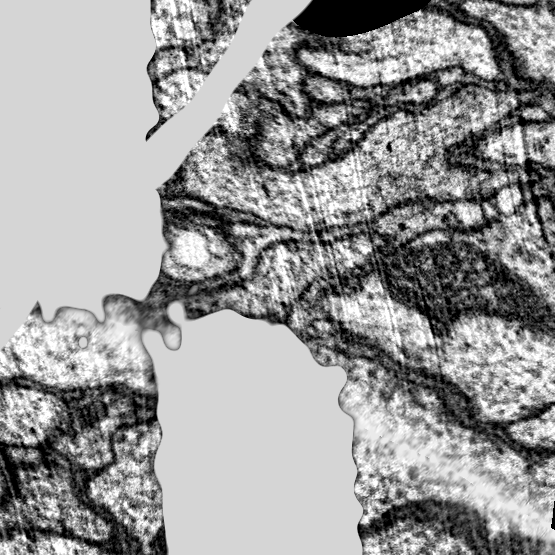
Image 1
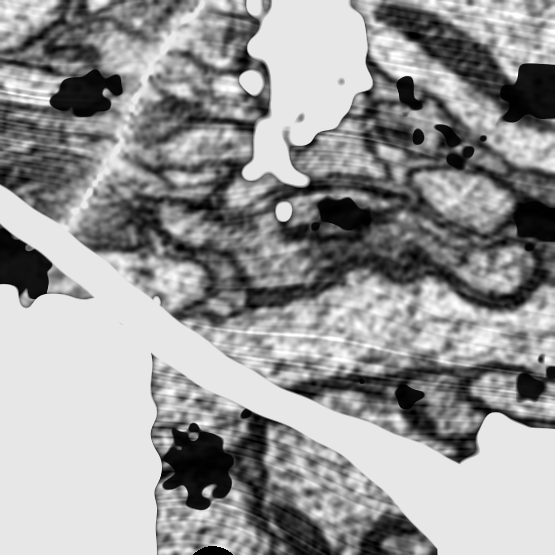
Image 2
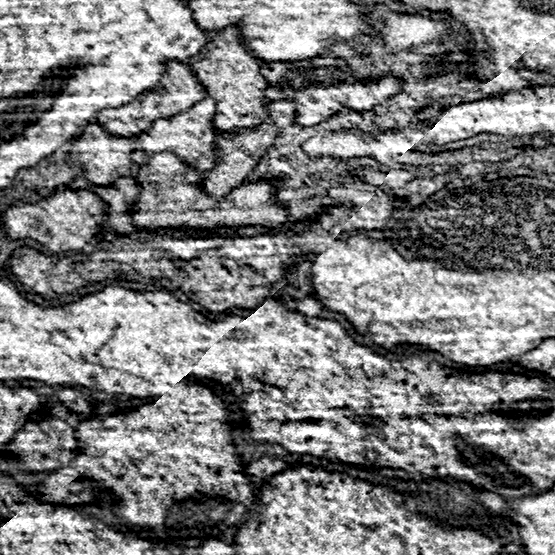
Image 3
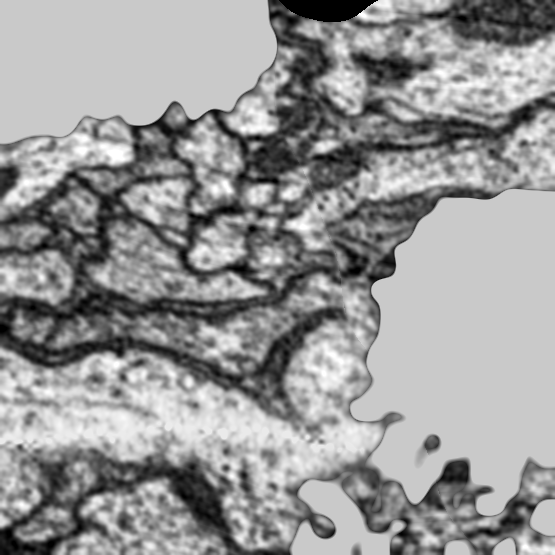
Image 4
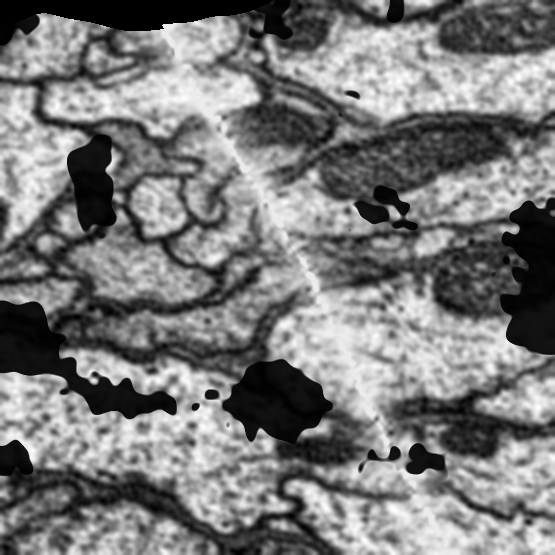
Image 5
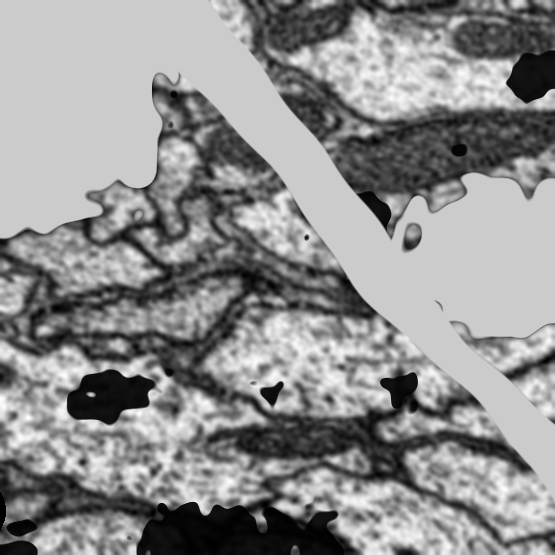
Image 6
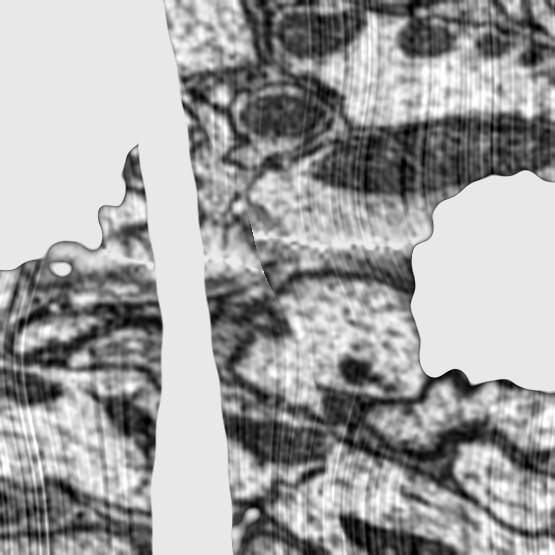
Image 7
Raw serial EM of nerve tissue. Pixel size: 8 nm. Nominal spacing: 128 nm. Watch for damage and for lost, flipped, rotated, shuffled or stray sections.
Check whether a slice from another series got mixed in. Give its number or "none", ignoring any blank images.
none

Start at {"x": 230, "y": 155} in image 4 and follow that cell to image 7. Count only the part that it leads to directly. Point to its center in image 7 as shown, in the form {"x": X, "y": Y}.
{"x": 222, "y": 176}

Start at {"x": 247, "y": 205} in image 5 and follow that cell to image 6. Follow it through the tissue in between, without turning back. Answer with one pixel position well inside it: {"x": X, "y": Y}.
{"x": 203, "y": 237}

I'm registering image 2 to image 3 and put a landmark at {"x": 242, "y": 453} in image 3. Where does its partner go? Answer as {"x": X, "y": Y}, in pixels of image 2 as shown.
{"x": 281, "y": 471}

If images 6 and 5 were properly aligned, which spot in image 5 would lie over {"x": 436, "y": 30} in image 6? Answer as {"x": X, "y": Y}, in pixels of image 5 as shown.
{"x": 417, "y": 34}

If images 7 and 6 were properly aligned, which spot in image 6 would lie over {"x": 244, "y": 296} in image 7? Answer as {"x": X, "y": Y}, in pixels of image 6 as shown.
{"x": 170, "y": 295}

